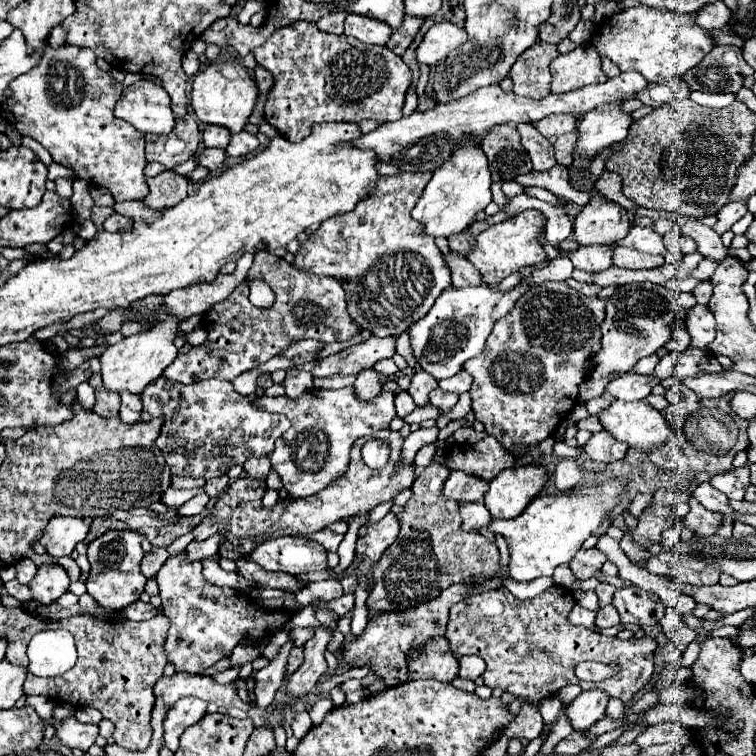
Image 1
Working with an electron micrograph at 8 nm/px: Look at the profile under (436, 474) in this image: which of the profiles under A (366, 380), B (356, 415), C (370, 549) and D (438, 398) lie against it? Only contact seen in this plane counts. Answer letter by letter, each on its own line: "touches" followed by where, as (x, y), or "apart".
A: apart
B: apart
C: touches (387, 547)
D: apart

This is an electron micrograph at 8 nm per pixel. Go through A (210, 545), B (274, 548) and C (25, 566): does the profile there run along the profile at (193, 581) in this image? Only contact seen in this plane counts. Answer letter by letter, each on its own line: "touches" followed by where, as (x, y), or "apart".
A: touches (189, 559)
B: apart
C: apart

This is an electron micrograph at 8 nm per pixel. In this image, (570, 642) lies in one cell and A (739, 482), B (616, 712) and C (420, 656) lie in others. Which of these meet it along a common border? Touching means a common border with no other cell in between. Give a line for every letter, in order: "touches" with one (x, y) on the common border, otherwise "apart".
A: apart
B: touches (620, 699)
C: touches (450, 646)

